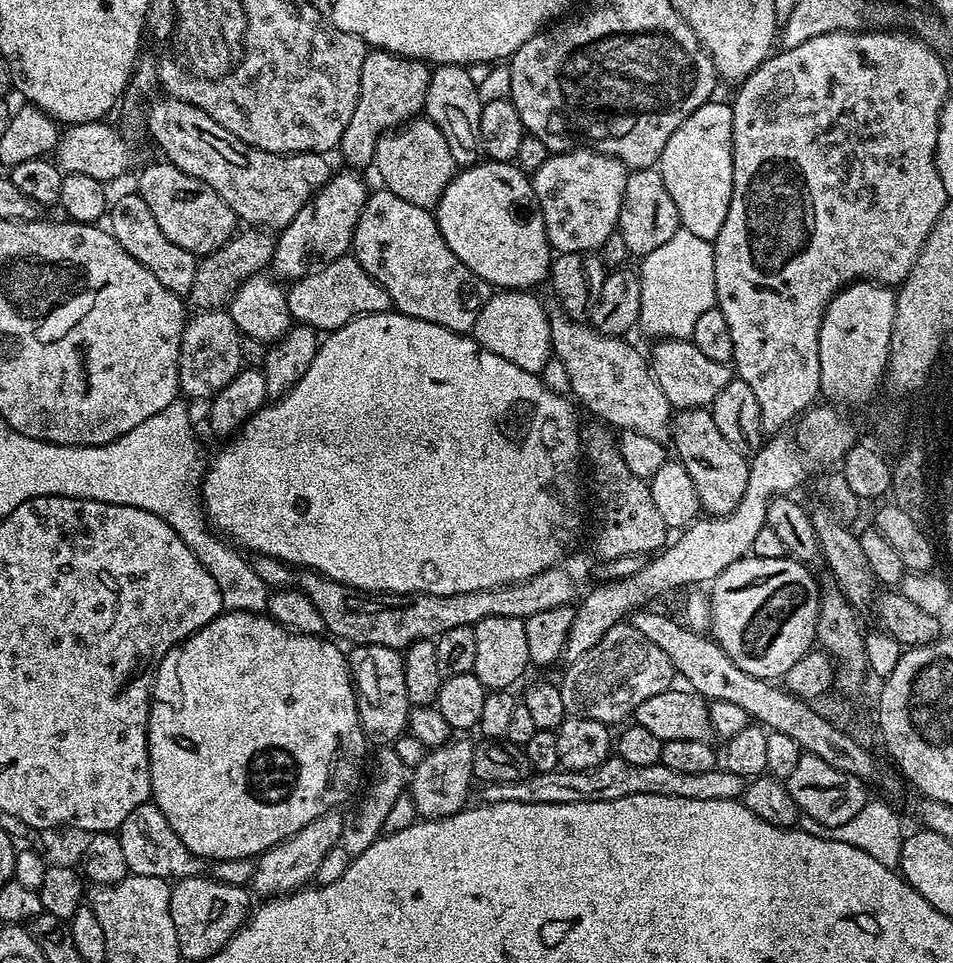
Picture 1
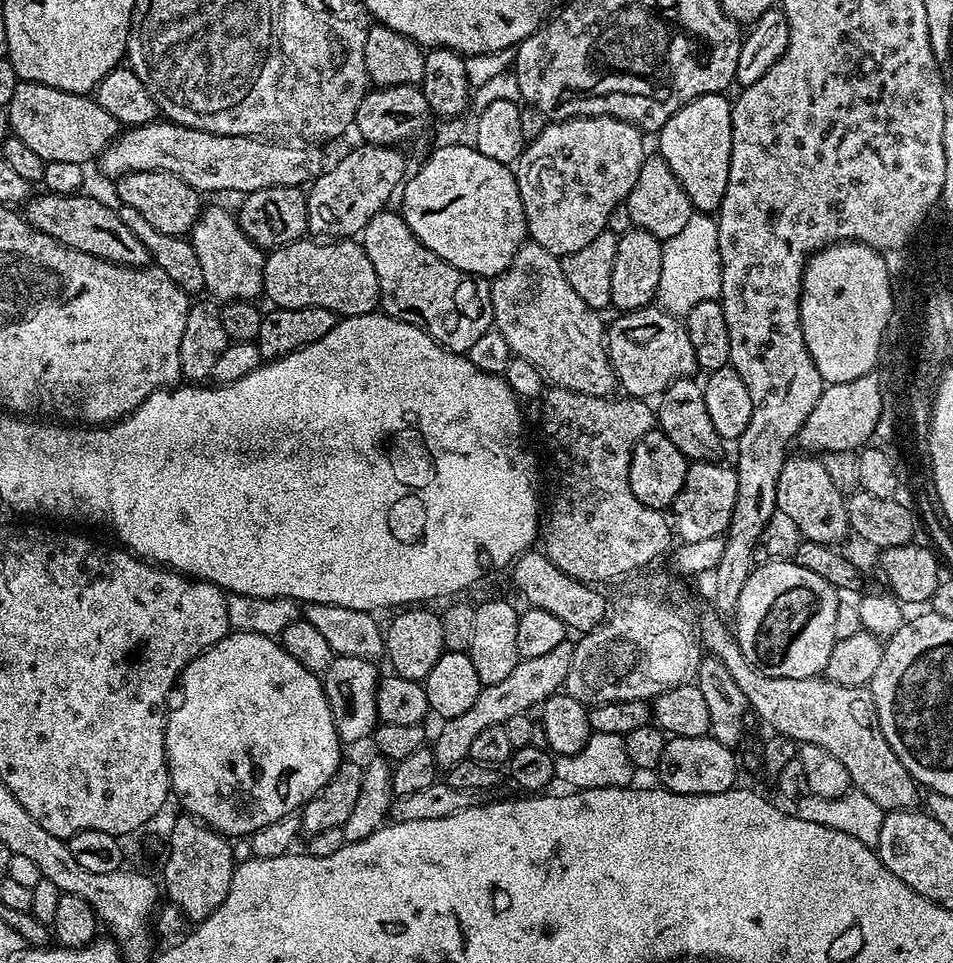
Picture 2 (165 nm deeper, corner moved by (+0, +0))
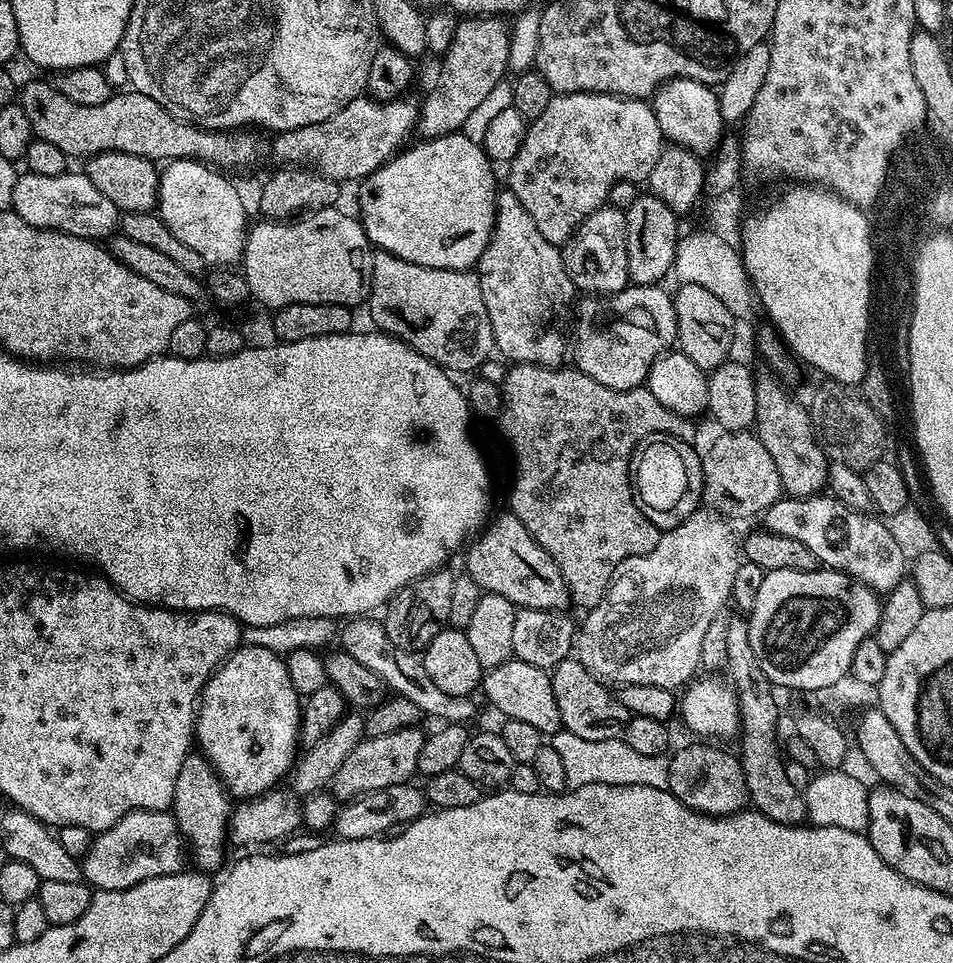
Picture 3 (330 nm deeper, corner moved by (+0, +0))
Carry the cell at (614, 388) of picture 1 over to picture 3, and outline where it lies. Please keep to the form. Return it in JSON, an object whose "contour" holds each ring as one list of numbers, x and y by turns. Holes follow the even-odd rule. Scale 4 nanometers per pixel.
{"contour":[[500,190,496,193,496,217,490,242,486,250,482,250,474,271,482,286,482,302,486,302,486,314,490,318,495,351,501,352,499,355,512,364,561,367,565,363,564,340,560,337,559,330,552,325,552,312,562,311,564,304,571,302,572,295,577,295,578,289,570,282,570,274,566,274,561,249,542,238,538,226,534,226,534,218,526,214,526,206,518,202,511,190]]}

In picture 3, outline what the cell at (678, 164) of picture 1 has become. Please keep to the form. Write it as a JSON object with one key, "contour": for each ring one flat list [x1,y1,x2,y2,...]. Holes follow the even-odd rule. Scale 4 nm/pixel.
{"contour":[[690,78,667,80,656,89,650,103,665,141,682,146,701,158,711,157,720,147,726,121,719,109,717,93,709,85]]}

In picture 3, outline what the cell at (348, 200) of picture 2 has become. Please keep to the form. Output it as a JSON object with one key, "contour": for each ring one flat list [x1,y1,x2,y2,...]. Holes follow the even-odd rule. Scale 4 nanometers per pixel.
{"contour":[[468,14,463,17,456,25,456,33,452,39,452,45,448,47,448,51,443,53,442,59,444,60,440,64,440,73,436,76,436,85,429,90,424,96,424,104,419,105,420,118,418,121,418,132,421,132,421,137,431,138,433,136,447,136,449,132,460,132,464,127,466,118,472,113,473,110,477,108,479,103,486,98,486,94,490,94,490,90,494,90,494,86,498,86,505,79,504,71,508,68,508,55,512,52,512,36,508,33,507,19,501,18,496,14]]}

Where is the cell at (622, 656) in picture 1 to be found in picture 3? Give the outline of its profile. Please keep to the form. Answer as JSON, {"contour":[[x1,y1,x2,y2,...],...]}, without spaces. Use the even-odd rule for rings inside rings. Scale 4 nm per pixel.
{"contour":[[697,510,683,524,661,531,658,546,641,556,626,558,612,572,608,590,599,604,587,613,578,628,575,655,594,677,609,686,633,684,652,688,683,689,701,667,702,641,710,622,721,615,724,603,736,584,736,571,742,565,738,540,732,537,727,519,718,512]]}

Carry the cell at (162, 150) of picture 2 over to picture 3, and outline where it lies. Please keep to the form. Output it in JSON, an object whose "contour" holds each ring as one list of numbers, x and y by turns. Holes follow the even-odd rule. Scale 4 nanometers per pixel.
{"contour":[[361,94,352,100,338,114,310,126,281,132,270,144,270,156,284,166,307,166,330,180,363,181,374,170,388,163,405,147,404,139,408,131,417,127,420,110,417,101,409,98,394,100,374,100,367,94]]}

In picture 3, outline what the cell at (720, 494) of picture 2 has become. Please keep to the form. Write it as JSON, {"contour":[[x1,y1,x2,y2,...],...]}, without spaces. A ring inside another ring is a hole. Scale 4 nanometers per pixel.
{"contour":[[755,431,724,432,713,442,702,456,704,466,704,494,703,503,713,512,720,513,725,518,732,516,756,516,759,517,765,508,768,508,781,499,782,489,778,478,778,468,774,466,774,458,770,458,766,446,756,437]]}

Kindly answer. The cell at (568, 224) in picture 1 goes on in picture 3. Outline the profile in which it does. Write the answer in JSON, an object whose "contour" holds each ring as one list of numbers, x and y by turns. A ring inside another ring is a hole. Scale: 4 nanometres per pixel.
{"contour":[[562,92,553,95,545,112,529,123,518,154,507,165,507,187,516,195,518,202,526,206,526,214,534,218,534,226,538,226,542,238,563,246,587,216,605,207,610,186,623,180,647,181,665,146,658,118,647,99,611,96,605,92]]}

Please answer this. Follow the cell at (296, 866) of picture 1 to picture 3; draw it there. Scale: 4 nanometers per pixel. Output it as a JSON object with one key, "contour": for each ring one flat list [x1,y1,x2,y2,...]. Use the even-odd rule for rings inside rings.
{"contour":[[423,727,397,730,395,734,386,734,382,738,369,736,354,746,354,751,346,757,346,762,338,766,338,774,334,774,330,791,337,801,357,800,362,794,370,794,370,790,382,790,382,786,398,786,409,783,417,775,418,754,422,754,422,744,426,737]]}

